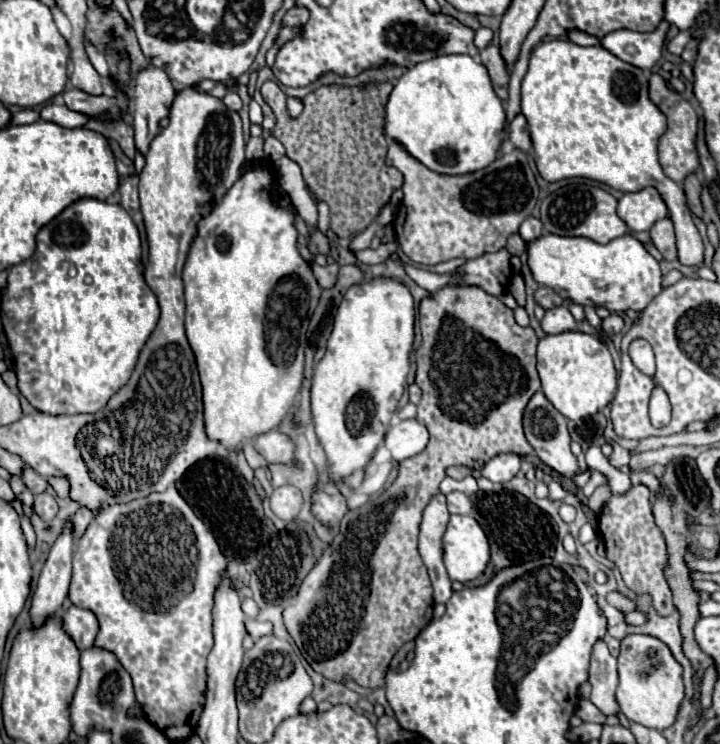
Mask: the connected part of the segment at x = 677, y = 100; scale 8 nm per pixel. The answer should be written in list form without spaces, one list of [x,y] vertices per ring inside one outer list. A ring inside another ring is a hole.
[[[652,74],[648,82],[648,96],[650,100],[660,108],[660,112],[668,118],[668,130],[658,140],[658,154],[660,154],[660,166],[668,178],[672,178],[676,184],[682,184],[684,176],[688,172],[694,172],[698,168],[698,152],[696,152],[696,124],[698,114],[696,110],[676,92],[670,90],[668,84],[660,74]]]

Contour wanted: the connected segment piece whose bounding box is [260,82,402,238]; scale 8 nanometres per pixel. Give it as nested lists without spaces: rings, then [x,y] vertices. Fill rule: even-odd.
[[[264,82],[262,86],[264,100],[272,106],[276,114],[274,136],[284,144],[286,156],[294,160],[302,168],[304,182],[310,190],[314,202],[326,202],[330,208],[330,226],[338,232],[340,238],[350,238],[362,232],[382,210],[382,206],[390,200],[390,194],[402,186],[402,172],[396,168],[388,168],[384,164],[388,142],[384,136],[384,104],[388,102],[388,94],[392,92],[392,84],[378,84],[374,88],[340,88],[340,86],[322,86],[316,92],[304,96],[304,110],[296,120],[290,120],[286,114],[286,98],[274,82]]]

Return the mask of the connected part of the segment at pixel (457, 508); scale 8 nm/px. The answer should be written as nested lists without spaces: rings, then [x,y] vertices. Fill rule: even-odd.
[[[450,492],[446,494],[446,500],[450,514],[470,514],[472,510],[472,502],[464,492]]]

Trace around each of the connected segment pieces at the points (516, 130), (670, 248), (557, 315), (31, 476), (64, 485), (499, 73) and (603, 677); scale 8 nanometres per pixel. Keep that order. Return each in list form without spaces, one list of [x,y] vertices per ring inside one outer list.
[[[518,114],[518,116],[512,120],[508,138],[510,138],[510,142],[514,144],[514,148],[518,148],[518,150],[522,150],[522,152],[528,152],[528,150],[532,148],[530,134],[528,134],[528,126],[526,126],[526,118],[524,118],[522,114]]]
[[[662,218],[658,220],[652,230],[650,230],[650,238],[654,242],[654,246],[660,250],[660,254],[664,256],[664,260],[676,260],[676,244],[674,244],[674,226],[670,218]]]
[[[562,304],[562,306],[556,306],[552,310],[546,310],[540,326],[542,326],[542,330],[546,334],[560,334],[560,332],[574,330],[576,328],[576,322],[574,322],[568,306]]]
[[[24,468],[22,474],[20,474],[20,478],[22,478],[24,486],[26,486],[32,494],[42,494],[42,492],[46,492],[46,488],[48,488],[48,482],[46,482],[42,476],[38,476],[32,468]]]
[[[52,477],[49,479],[49,484],[60,498],[68,497],[69,495],[69,482],[62,477]]]
[[[494,44],[486,46],[480,52],[480,60],[482,60],[482,64],[488,70],[488,76],[492,80],[494,92],[498,94],[500,100],[506,100],[508,98],[508,78],[510,78],[510,74],[508,74],[506,64],[504,64],[504,60],[500,56],[500,48],[494,46]]]
[[[600,642],[594,648],[588,682],[592,684],[590,700],[598,706],[598,710],[604,716],[610,716],[610,714],[616,716],[620,712],[620,706],[616,702],[616,686],[618,686],[616,658],[610,656],[606,642]]]

